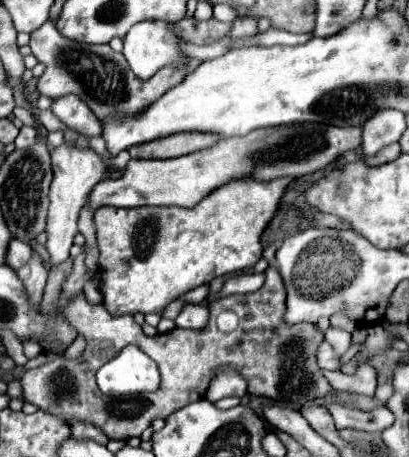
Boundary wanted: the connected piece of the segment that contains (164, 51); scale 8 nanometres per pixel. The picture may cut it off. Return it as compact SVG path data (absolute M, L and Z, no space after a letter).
M160 20L138 22L124 36L122 54L130 70L142 78L152 78L160 68L176 64L184 54L178 48L178 38L170 32L170 24Z

